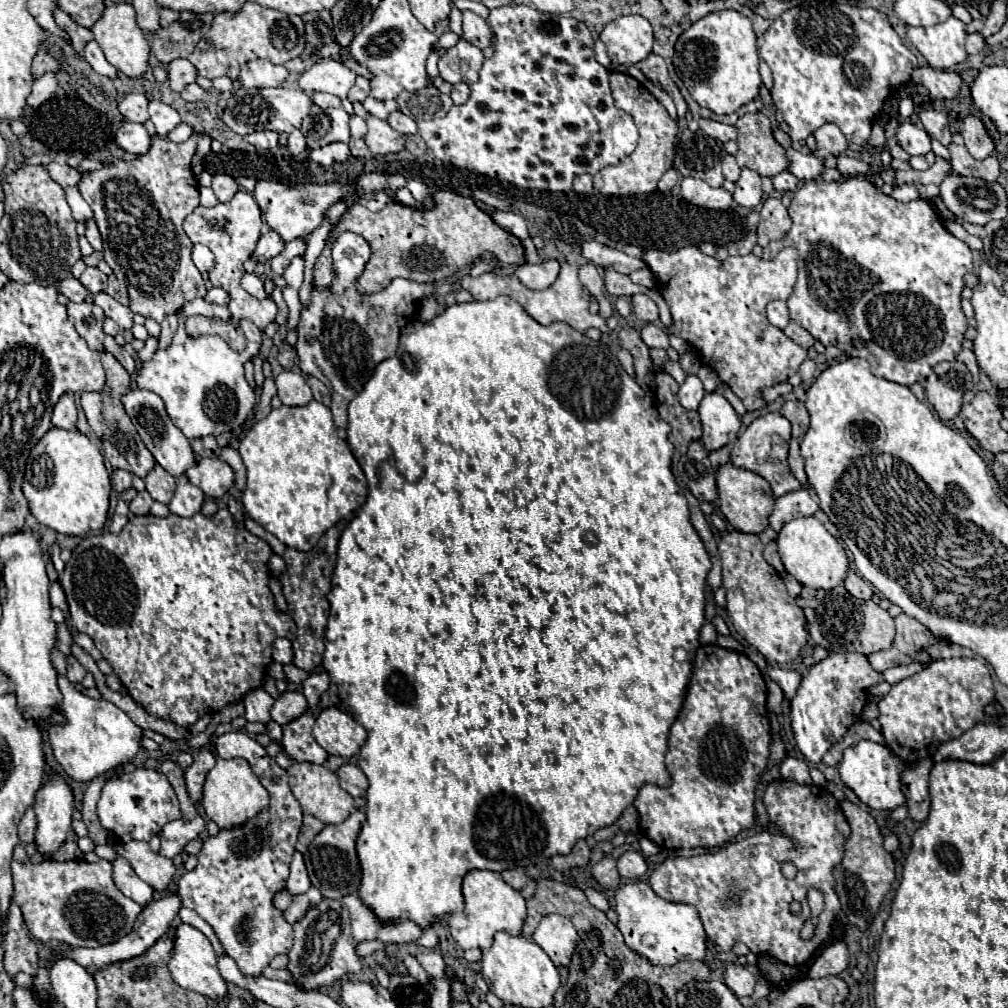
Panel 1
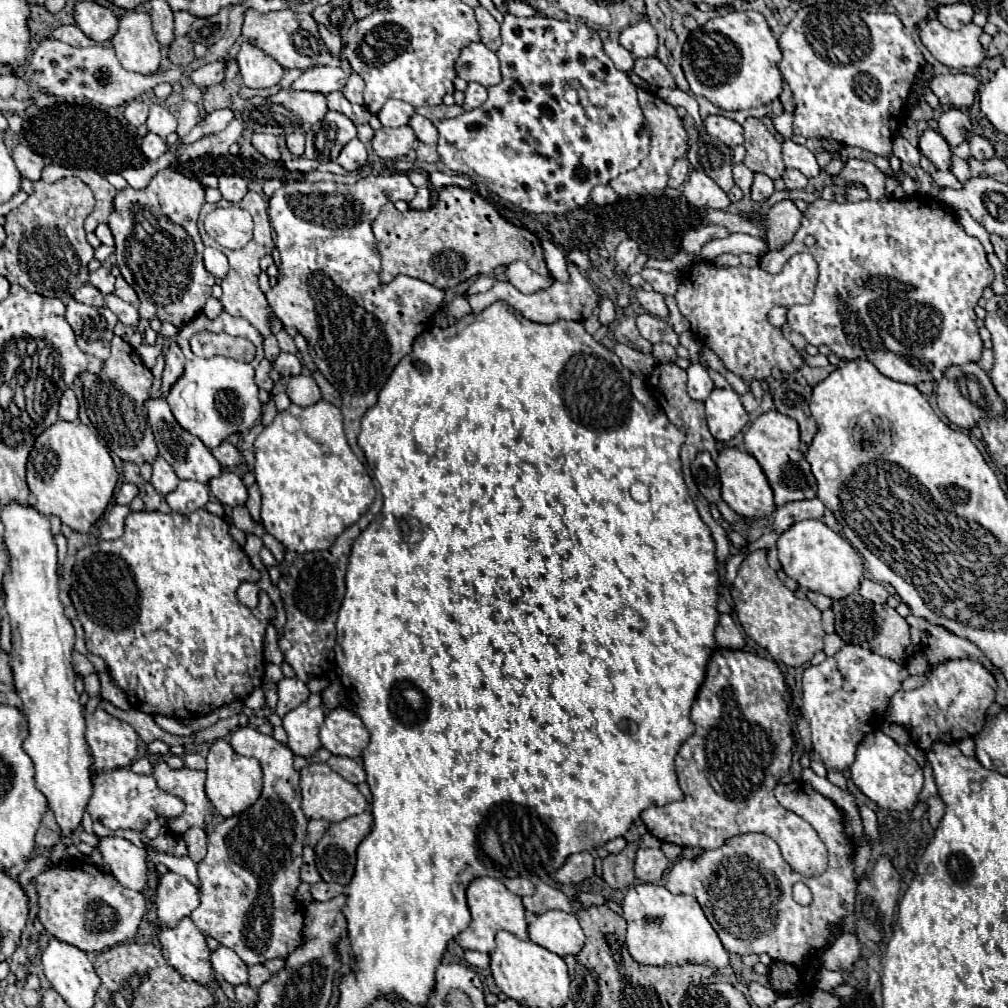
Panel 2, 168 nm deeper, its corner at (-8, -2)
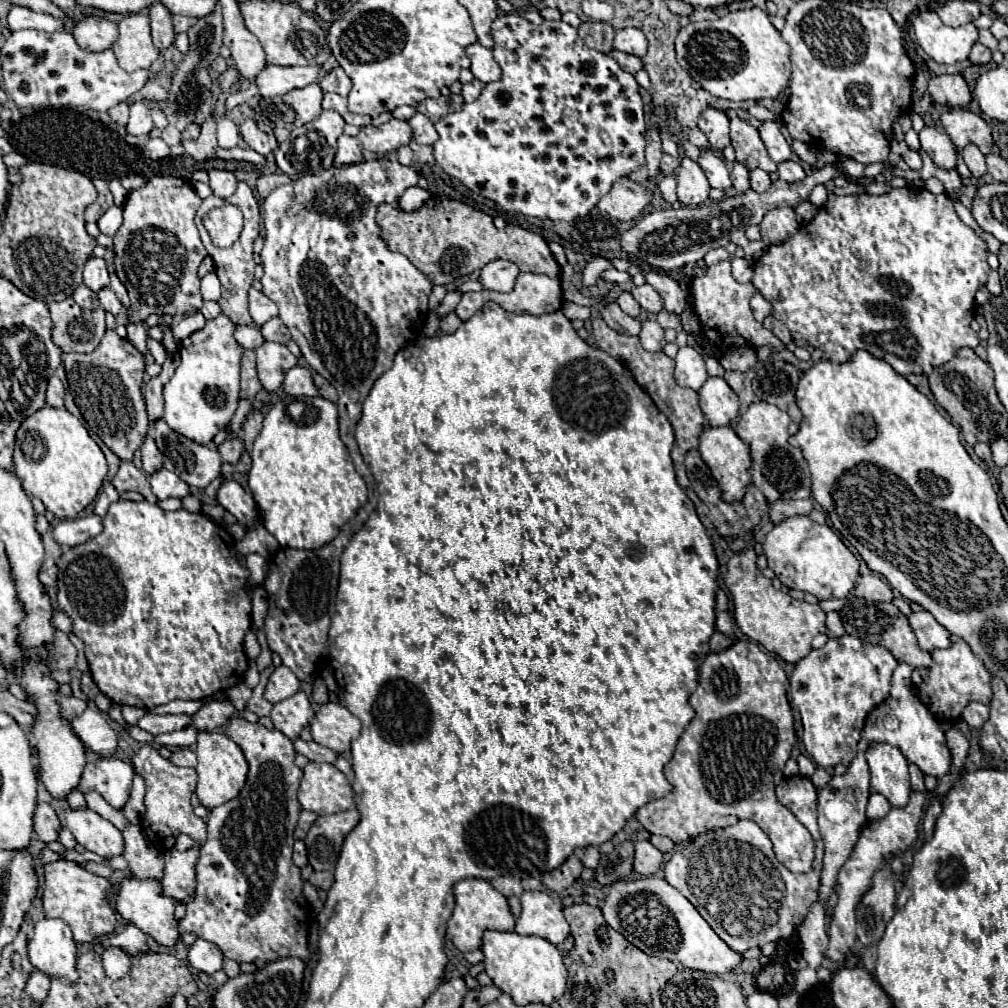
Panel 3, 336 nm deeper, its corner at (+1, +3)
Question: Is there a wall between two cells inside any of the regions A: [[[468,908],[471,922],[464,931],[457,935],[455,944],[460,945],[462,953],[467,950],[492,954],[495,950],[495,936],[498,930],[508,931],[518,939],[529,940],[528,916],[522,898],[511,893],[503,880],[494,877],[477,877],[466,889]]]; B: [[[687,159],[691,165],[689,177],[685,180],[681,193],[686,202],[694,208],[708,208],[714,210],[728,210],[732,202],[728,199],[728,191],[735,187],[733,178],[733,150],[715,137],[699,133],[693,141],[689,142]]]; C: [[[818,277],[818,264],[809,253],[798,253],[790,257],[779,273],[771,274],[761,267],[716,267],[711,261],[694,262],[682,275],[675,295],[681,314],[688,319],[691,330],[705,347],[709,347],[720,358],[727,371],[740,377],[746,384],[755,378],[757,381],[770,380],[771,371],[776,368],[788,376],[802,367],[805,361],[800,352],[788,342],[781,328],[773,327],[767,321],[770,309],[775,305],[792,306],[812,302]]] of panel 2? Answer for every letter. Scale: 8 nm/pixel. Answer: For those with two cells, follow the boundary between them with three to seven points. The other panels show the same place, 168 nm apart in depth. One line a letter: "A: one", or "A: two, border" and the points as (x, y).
A: one
B: two, border (692, 169), (703, 170), (726, 194)
C: one

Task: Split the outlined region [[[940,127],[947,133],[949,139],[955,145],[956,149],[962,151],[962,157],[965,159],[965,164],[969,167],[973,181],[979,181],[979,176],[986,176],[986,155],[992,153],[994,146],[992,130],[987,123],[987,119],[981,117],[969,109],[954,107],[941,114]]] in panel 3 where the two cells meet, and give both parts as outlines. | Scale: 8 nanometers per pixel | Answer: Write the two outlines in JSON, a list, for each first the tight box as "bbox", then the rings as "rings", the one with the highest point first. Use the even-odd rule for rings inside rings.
[{"bbox":[940,107,992,155],"rings":[[[954,107],[941,114],[940,127],[947,133],[956,149],[962,151],[967,143],[976,144],[983,155],[992,153],[992,130],[987,119],[969,109]]]},{"bbox":[962,143,986,181],"rings":[[[967,143],[962,148],[962,157],[965,159],[965,164],[969,167],[973,181],[979,181],[979,176],[986,176],[986,155],[981,153],[979,147],[973,143]]]}]

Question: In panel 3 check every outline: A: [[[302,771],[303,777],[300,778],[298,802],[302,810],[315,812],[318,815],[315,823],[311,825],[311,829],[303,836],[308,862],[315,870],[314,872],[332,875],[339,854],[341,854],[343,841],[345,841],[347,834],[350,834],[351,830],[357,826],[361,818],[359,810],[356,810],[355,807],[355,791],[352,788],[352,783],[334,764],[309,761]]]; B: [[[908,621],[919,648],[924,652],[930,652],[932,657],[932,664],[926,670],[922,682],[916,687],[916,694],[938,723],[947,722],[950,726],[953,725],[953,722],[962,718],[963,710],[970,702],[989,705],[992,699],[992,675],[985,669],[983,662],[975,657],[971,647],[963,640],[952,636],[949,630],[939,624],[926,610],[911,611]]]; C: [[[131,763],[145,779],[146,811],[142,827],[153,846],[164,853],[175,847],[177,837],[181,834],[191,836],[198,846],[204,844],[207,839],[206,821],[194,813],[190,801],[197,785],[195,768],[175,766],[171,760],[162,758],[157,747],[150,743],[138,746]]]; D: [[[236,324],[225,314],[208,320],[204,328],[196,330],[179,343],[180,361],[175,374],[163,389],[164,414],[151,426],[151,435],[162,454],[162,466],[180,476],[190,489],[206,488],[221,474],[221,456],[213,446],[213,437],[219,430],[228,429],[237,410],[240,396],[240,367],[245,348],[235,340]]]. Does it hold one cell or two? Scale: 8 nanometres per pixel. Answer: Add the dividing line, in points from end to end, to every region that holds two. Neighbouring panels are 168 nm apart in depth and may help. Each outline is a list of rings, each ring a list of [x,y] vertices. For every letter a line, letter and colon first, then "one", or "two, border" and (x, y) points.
A: two, border (354, 806), (335, 813), (318, 816)
B: two, border (952, 636), (951, 642), (947, 647), (935, 648), (930, 653)
C: one
D: two, border (162, 417), (178, 433), (182, 433), (198, 443), (210, 446)

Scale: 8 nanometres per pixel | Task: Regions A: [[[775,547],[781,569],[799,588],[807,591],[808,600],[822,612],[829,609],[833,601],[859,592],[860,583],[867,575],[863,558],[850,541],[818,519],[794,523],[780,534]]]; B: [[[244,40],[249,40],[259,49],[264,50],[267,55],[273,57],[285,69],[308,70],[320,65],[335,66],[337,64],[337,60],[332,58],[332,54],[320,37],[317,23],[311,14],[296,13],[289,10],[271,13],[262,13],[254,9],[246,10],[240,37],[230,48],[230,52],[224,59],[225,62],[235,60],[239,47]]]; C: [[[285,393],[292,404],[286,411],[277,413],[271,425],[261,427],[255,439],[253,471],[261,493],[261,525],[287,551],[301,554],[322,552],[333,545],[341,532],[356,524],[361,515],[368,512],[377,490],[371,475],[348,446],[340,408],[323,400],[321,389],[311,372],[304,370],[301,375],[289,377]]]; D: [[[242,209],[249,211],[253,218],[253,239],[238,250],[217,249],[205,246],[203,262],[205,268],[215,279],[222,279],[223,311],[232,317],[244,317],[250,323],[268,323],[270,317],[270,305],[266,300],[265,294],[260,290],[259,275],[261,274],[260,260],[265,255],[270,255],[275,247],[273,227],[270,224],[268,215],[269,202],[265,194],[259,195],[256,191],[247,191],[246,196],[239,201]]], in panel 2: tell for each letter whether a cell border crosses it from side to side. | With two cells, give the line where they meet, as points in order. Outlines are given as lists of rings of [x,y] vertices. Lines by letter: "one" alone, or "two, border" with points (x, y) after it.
A: two, border (807, 592), (819, 592), (833, 600)
B: one
C: two, border (322, 400), (318, 400), (308, 406), (292, 404)
D: two, border (222, 249), (221, 252), (228, 262), (227, 272), (222, 278)

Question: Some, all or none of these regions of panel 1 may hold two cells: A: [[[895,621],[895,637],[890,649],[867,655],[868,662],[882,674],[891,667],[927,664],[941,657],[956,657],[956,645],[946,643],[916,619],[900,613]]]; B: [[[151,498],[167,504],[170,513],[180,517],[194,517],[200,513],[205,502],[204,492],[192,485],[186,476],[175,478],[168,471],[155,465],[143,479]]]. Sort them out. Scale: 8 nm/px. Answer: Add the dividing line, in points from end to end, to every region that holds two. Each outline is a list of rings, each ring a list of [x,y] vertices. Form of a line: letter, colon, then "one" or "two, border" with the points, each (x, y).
A: one
B: two, border (177, 478), (175, 491), (167, 504)

